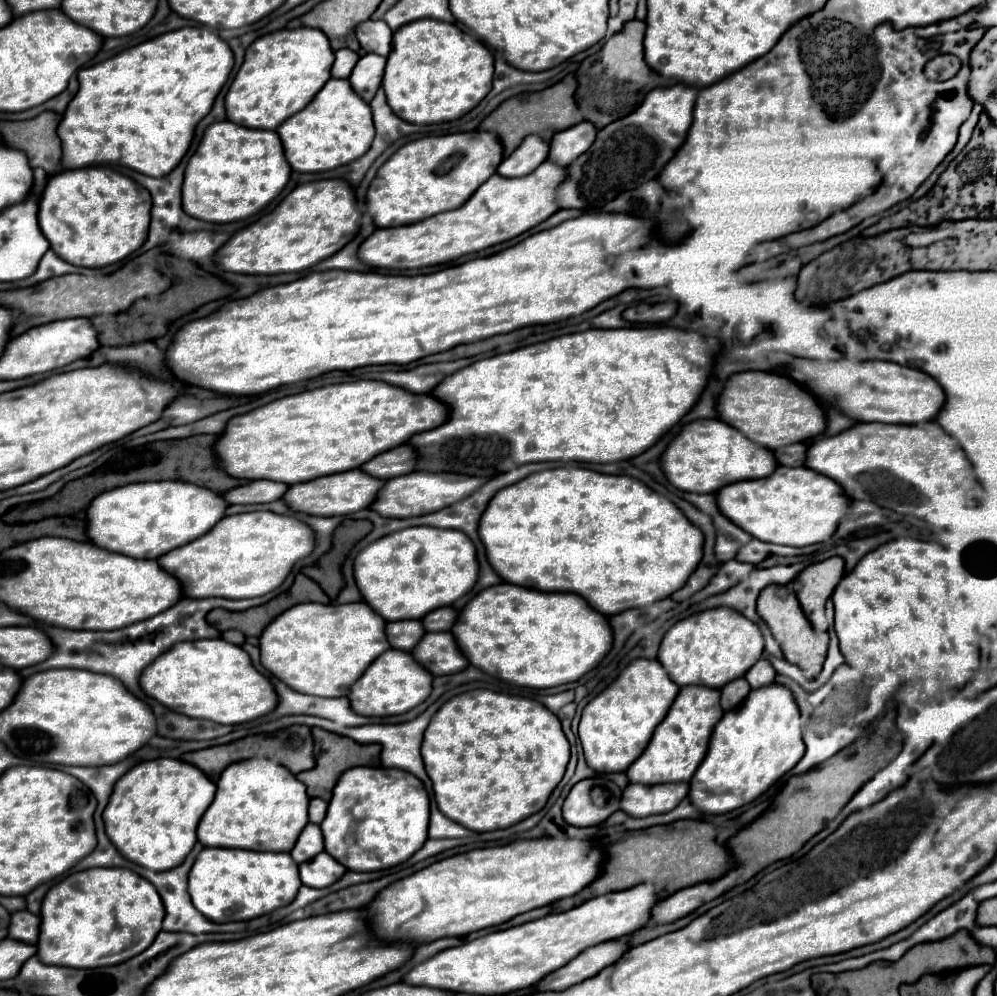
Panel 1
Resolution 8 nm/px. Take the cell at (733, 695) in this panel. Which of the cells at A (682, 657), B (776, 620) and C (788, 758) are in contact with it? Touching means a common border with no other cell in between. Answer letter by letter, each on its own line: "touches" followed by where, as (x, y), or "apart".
A: touches (732, 681)
B: apart
C: touches (740, 703)

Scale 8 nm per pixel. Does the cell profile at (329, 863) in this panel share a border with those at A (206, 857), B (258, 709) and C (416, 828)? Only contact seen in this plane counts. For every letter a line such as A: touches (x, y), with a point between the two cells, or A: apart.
A: touches (299, 875)
B: apart
C: touches (335, 859)

